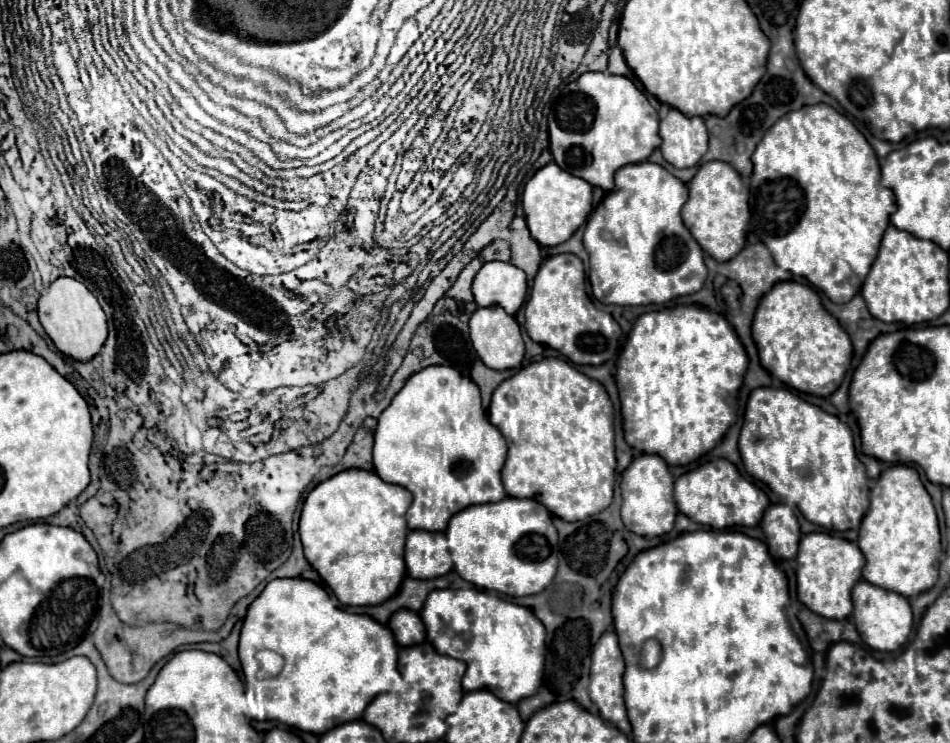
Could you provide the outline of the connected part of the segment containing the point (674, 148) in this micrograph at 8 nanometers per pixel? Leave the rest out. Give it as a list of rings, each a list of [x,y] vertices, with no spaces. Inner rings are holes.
[[[669,109],[667,117],[661,119],[661,131],[659,131],[663,143],[661,143],[661,153],[665,157],[667,163],[671,163],[673,167],[693,167],[699,163],[699,159],[707,153],[707,141],[709,141],[709,133],[707,127],[703,123],[703,117],[685,117],[681,111],[677,109]]]

